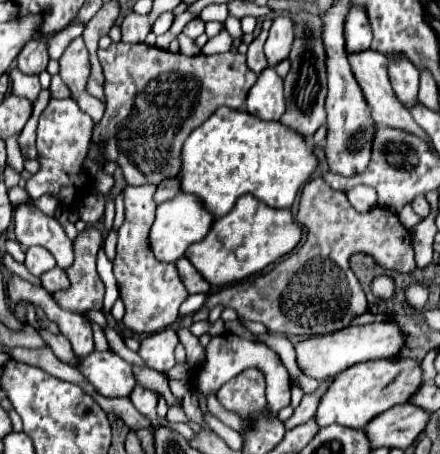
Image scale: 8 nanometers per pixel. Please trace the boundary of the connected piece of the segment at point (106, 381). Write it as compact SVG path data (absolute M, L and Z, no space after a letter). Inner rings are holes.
M112 350L92 352L90 356L82 358L80 372L102 396L108 398L128 396L136 386L132 366Z

